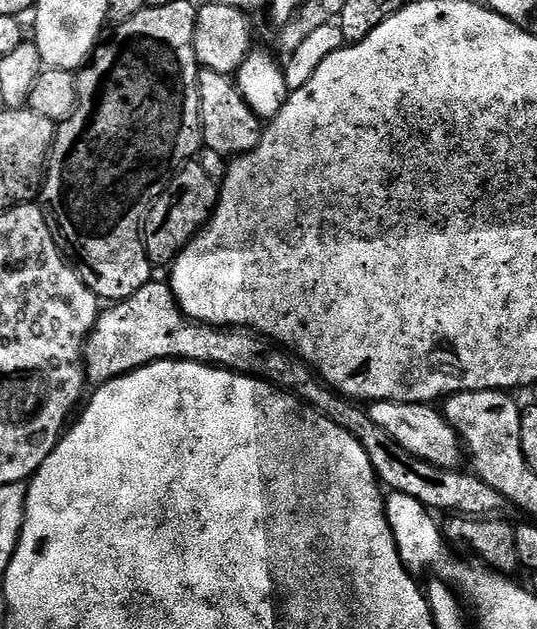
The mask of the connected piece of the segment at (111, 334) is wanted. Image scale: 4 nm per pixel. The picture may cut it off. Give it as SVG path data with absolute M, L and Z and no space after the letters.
M149 282L141 289L137 289L133 297L112 302L108 307L111 307L108 311L107 308L100 310L99 320L95 322L95 327L87 338L87 346L83 349L85 375L90 382L92 379L92 384L108 383L110 379L128 375L139 367L148 367L151 363L166 359L190 359L193 363L226 367L227 370L235 371L239 375L253 375L273 387L278 387L280 391L295 396L307 407L321 413L321 417L329 417L333 425L341 425L341 429L357 437L361 449L365 449L365 454L369 457L369 465L373 465L376 477L388 492L405 493L405 497L413 497L413 501L417 501L432 512L460 511L458 514L463 517L495 517L502 512L499 510L505 507L505 500L501 493L497 493L493 485L485 485L485 481L481 481L479 476L470 470L438 467L429 461L421 461L421 457L413 457L409 449L401 449L401 445L397 445L397 441L393 441L393 437L389 437L389 433L385 433L385 429L378 427L373 417L369 417L366 406L360 405L356 400L338 395L294 351L268 339L266 335L260 335L250 327L211 327L208 323L196 323L195 320L190 319L177 305L175 294L171 292L170 282Z

